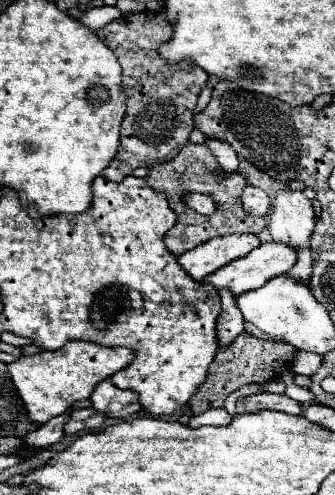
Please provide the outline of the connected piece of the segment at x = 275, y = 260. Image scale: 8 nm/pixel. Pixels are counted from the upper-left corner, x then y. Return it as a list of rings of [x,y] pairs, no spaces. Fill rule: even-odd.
[[[266,242],[266,244],[260,244],[254,252],[250,252],[248,256],[244,258],[238,258],[226,266],[222,266],[220,270],[212,272],[210,276],[206,276],[202,280],[202,284],[210,284],[214,290],[222,290],[222,288],[228,288],[234,296],[240,296],[248,290],[254,290],[254,288],[260,288],[264,282],[268,282],[270,278],[276,278],[280,274],[284,274],[292,262],[296,262],[296,252],[292,252],[292,248],[284,246],[284,244],[276,244],[276,242]]]

